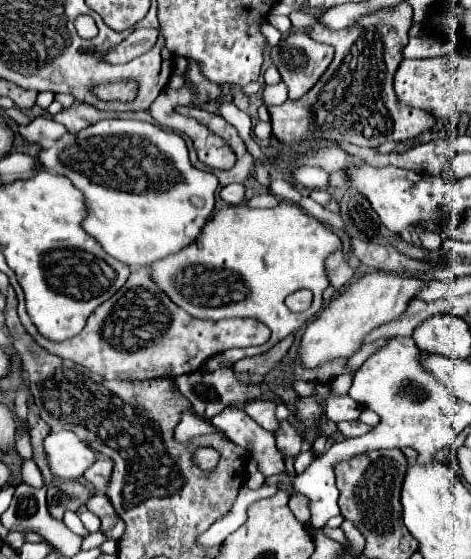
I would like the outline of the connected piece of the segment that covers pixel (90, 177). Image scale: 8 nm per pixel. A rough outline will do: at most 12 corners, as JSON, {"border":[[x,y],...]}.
{"border":[[100,120],[38,154],[82,228],[148,266],[194,242],[212,172],[182,136]]}

